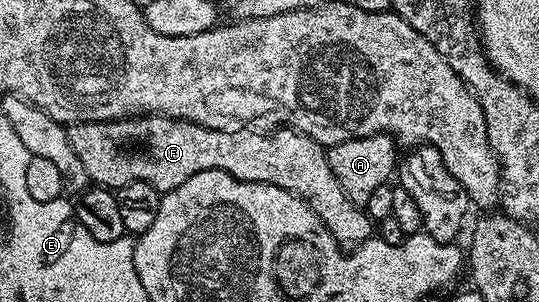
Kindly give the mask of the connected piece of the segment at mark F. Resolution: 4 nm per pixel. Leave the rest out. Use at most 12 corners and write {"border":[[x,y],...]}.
{"border":[[169,116],[71,125],[89,181],[169,192],[202,170],[305,200],[344,246],[374,221],[325,145]]}

